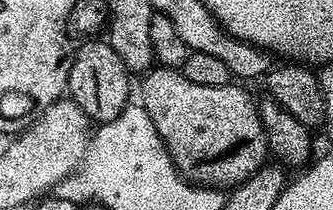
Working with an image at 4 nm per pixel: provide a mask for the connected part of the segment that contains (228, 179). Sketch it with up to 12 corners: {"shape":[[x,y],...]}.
{"shape":[[157,65],[148,111],[178,172],[235,187],[270,151],[255,97]]}

